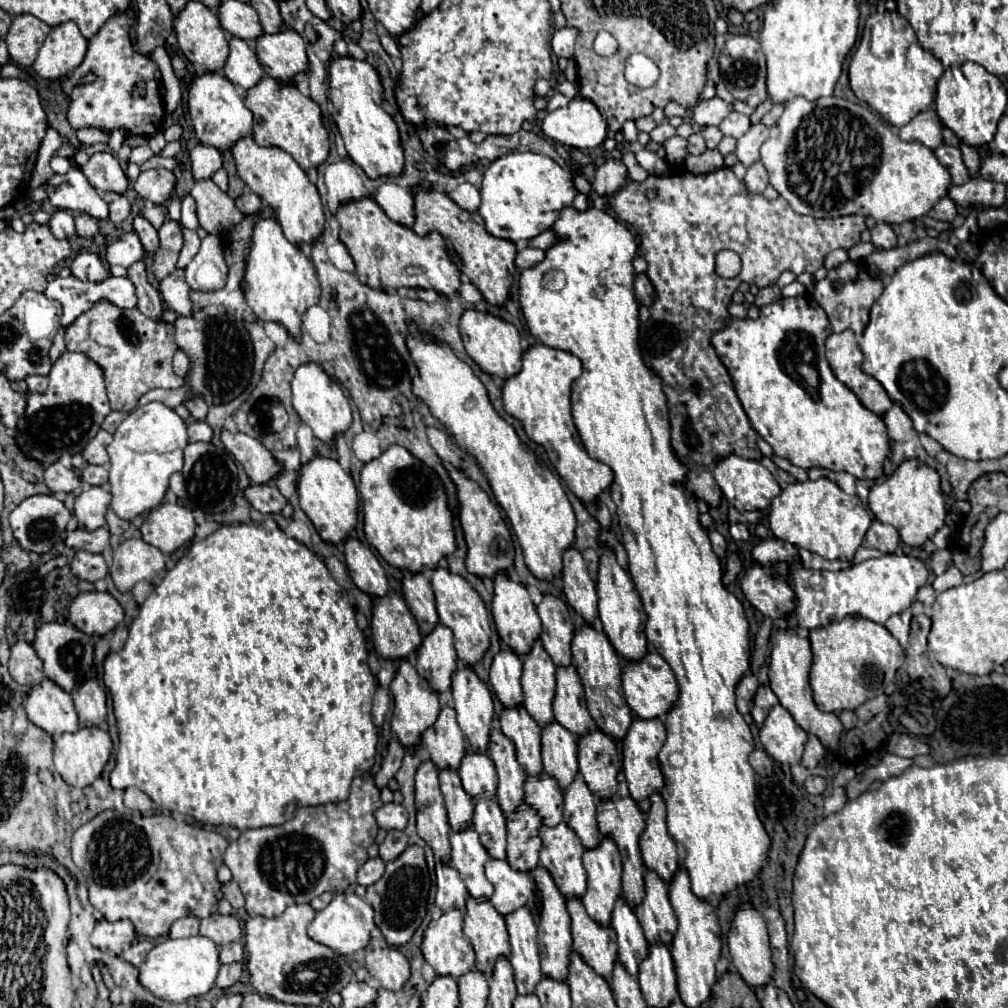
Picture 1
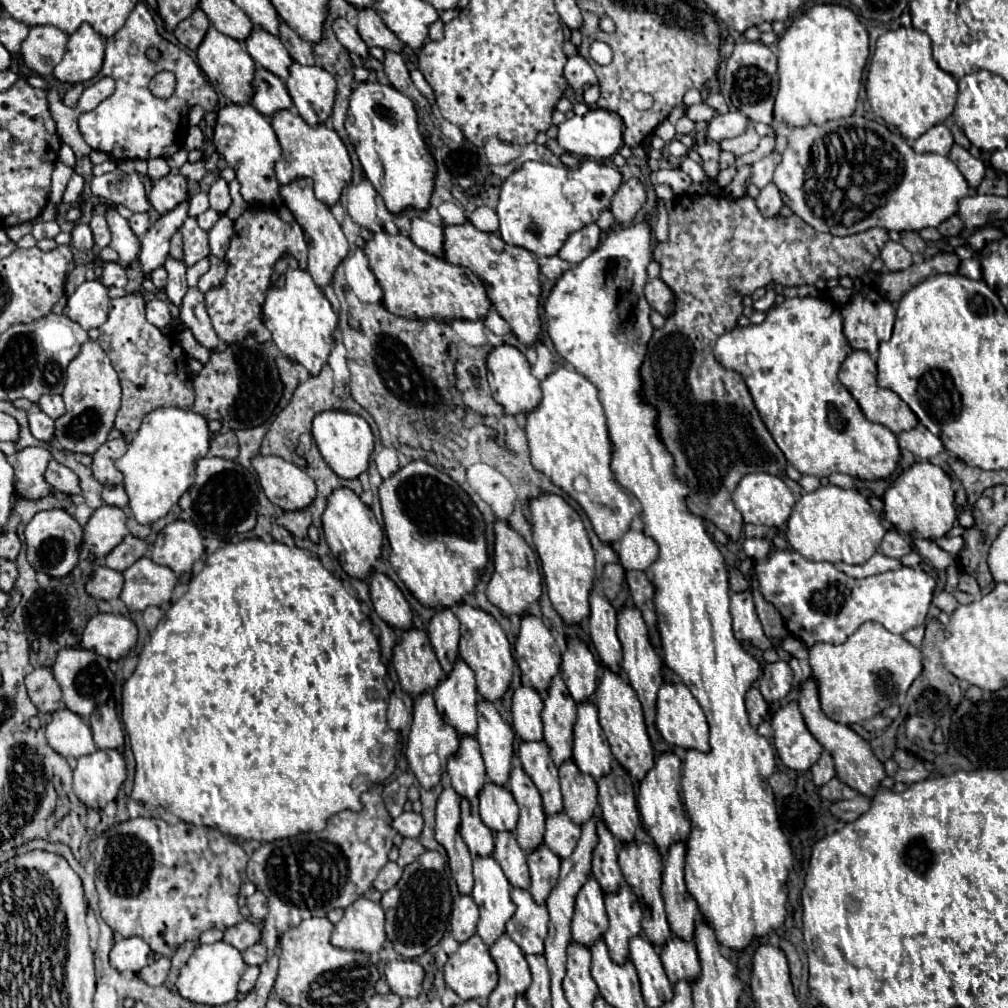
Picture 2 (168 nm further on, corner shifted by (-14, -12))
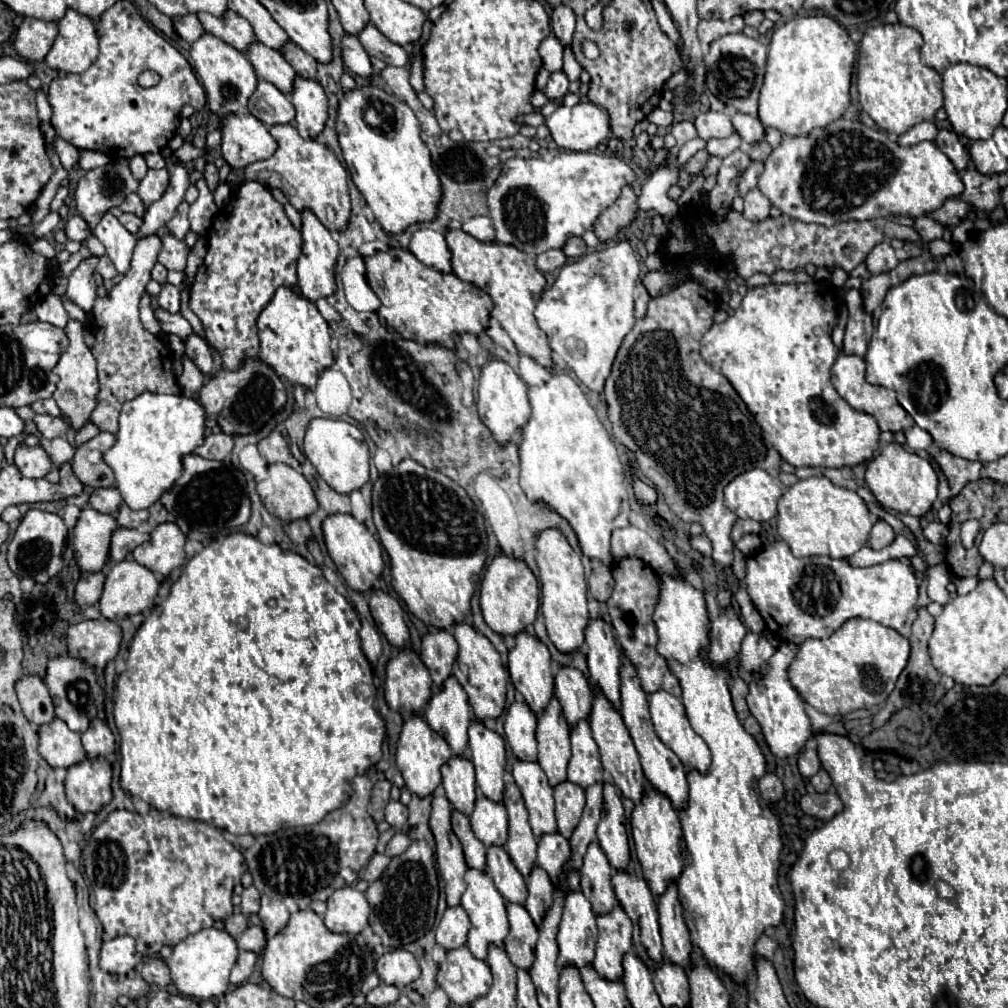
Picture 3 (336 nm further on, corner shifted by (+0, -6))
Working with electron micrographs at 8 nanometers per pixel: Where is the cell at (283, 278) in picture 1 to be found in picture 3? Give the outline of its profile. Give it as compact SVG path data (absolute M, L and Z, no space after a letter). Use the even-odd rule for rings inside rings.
M280 286L266 308L260 312L256 324L260 332L260 358L278 376L286 376L290 384L296 382L314 390L318 374L334 362L330 348L330 326L314 302L306 300L302 294L288 286Z

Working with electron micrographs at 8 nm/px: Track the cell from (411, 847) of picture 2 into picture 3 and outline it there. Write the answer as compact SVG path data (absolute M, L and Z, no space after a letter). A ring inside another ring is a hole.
M398 830L398 832L392 836L392 840L388 842L388 846L386 846L386 856L390 856L390 858L392 858L392 856L398 856L398 854L402 854L410 844L412 844L412 840L410 840L404 832Z

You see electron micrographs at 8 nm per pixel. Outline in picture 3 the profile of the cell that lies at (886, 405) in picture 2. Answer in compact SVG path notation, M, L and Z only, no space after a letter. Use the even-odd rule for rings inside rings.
M840 350L834 366L832 366L832 386L836 388L836 392L858 412L866 412L870 416L876 418L880 430L888 430L888 432L902 432L910 426L914 426L912 416L898 404L896 400L896 392L888 390L888 388L880 388L880 386L872 386L866 382L866 362L864 356L854 356L854 354L844 354Z

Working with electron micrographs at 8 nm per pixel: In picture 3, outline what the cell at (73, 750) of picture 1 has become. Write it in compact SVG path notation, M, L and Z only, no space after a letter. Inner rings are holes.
M102 756L72 764L66 774L66 798L82 814L98 812L112 800L112 768Z

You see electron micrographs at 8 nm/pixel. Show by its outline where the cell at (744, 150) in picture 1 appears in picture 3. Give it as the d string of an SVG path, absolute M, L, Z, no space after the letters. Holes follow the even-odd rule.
M752 160L752 162L750 162L750 166L742 172L740 182L738 182L738 192L740 192L742 196L744 196L748 190L758 188L757 185L762 168L764 168L764 164L762 164L760 160Z

